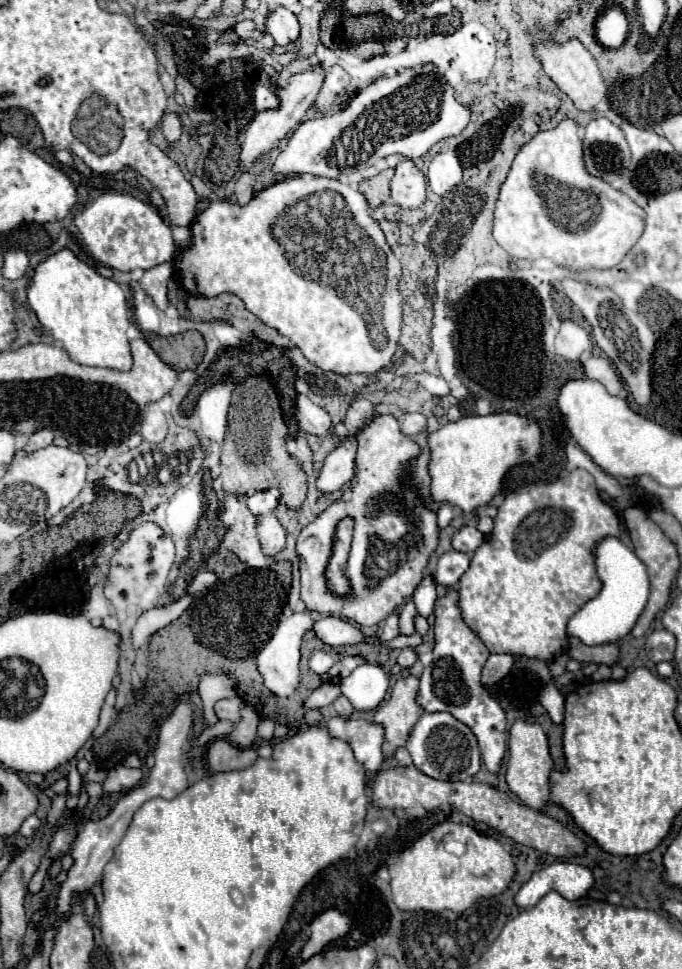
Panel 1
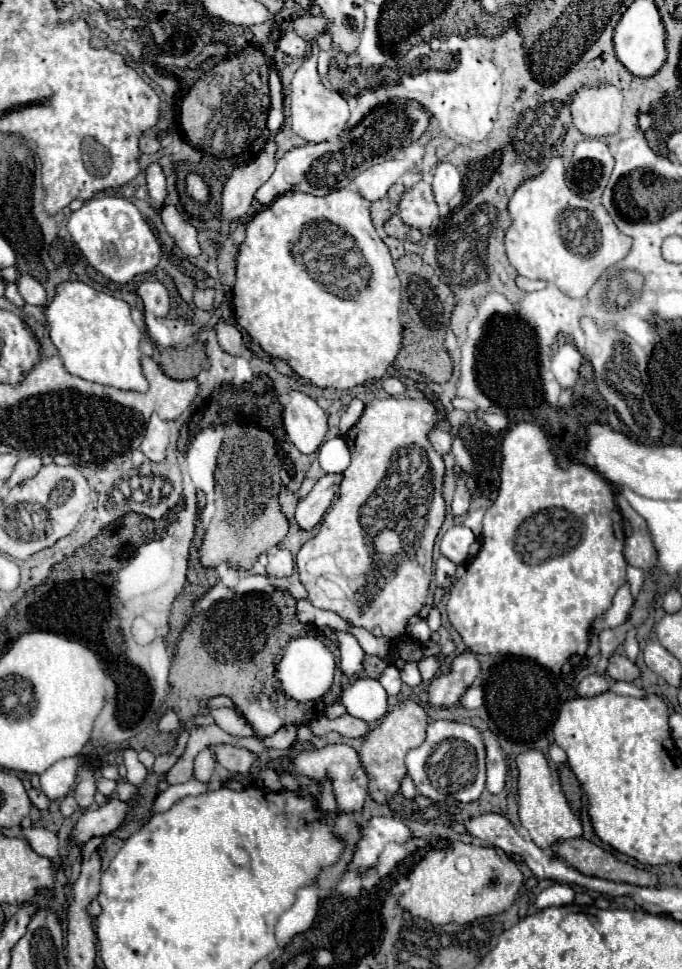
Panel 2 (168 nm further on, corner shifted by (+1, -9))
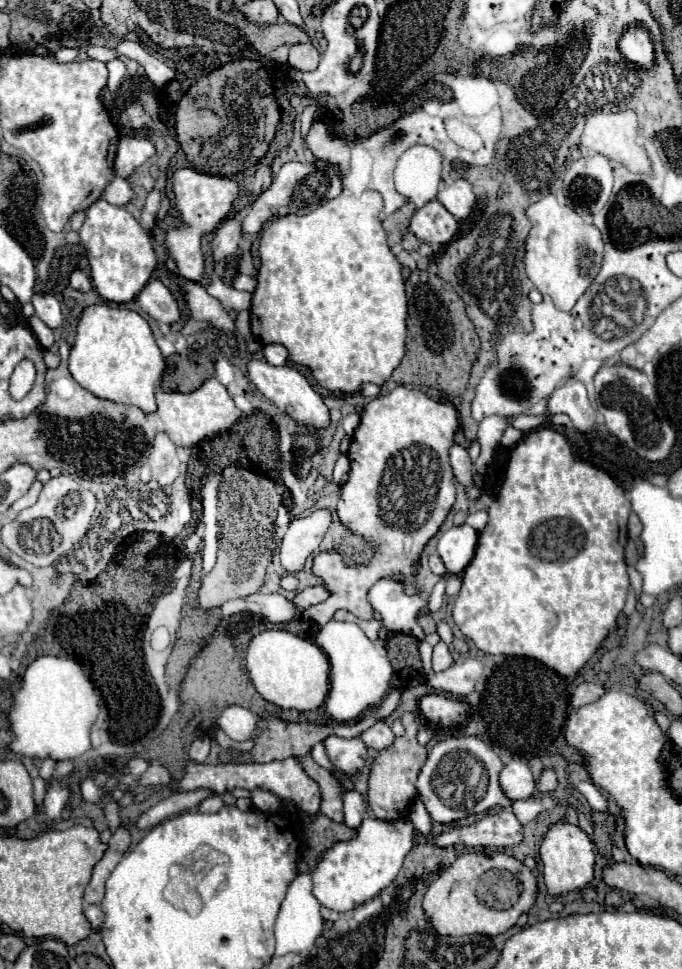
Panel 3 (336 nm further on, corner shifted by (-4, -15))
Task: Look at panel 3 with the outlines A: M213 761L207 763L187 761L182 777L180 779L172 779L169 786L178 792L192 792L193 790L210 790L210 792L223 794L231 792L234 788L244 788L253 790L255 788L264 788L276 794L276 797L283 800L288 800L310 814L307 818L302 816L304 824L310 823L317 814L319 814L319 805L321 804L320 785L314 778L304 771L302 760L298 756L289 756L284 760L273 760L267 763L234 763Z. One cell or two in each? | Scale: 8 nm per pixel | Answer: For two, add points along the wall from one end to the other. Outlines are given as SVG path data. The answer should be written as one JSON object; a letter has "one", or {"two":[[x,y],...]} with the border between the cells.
{"A":"one"}

